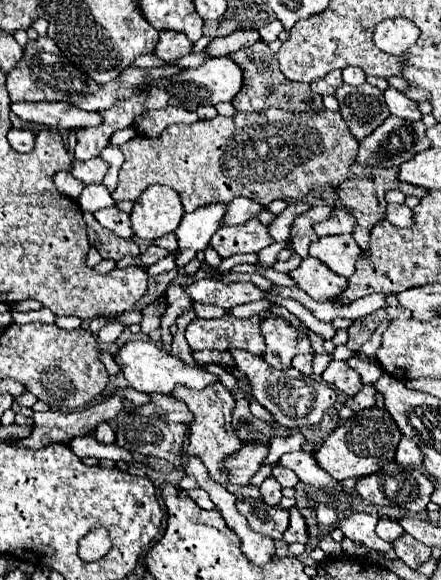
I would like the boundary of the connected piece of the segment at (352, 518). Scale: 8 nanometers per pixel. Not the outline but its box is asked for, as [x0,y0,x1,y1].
[337,512,385,550]

